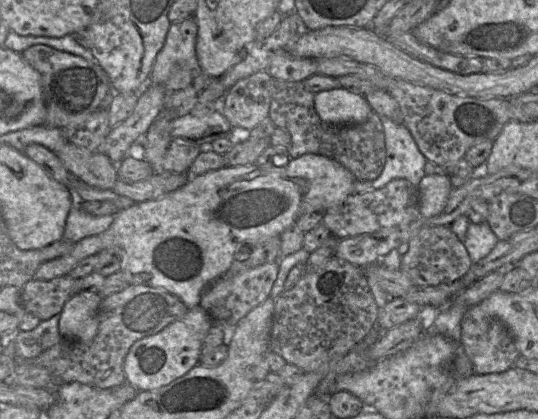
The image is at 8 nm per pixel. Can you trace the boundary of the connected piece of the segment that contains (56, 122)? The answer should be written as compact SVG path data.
M41 44L32 45L20 54L41 75L46 126L60 129L75 126L83 122L90 113L107 104L114 94L109 77L96 61L88 61Z

